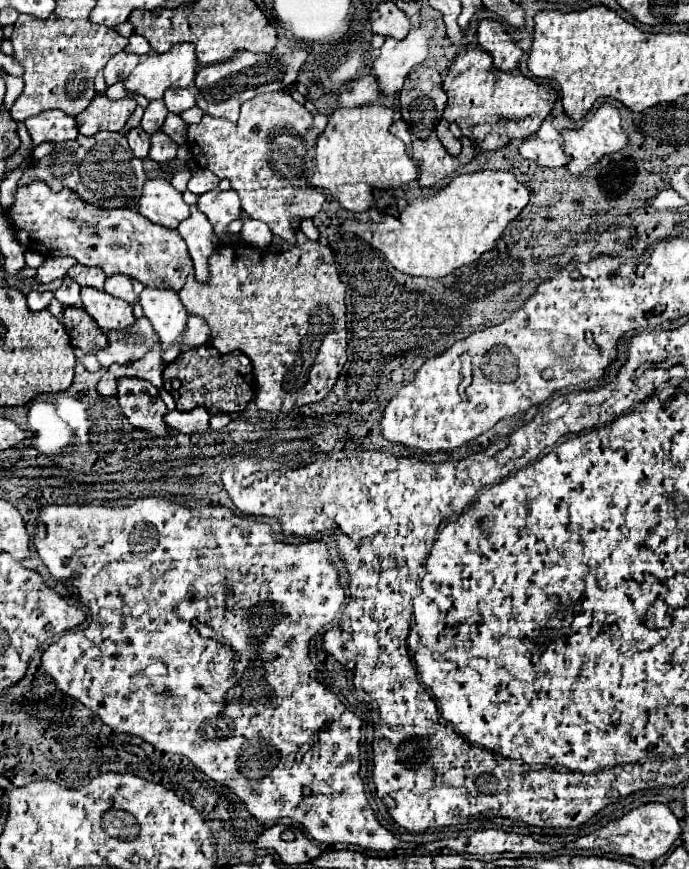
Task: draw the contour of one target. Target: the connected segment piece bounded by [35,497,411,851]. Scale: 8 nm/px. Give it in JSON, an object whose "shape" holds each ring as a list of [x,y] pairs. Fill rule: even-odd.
{"shape":[[[141,497],[133,499],[127,507],[105,507],[105,505],[45,505],[41,509],[41,521],[45,525],[45,539],[35,541],[35,549],[49,569],[49,573],[63,581],[77,599],[91,611],[91,625],[83,631],[63,633],[57,643],[51,643],[41,657],[41,669],[49,675],[55,685],[69,697],[81,701],[87,709],[97,713],[105,725],[117,733],[127,733],[141,737],[151,743],[157,751],[175,753],[187,757],[197,769],[207,773],[215,783],[229,787],[247,807],[247,811],[259,821],[277,821],[283,817],[299,821],[307,833],[327,845],[349,843],[373,851],[393,851],[408,848],[411,844],[401,841],[389,833],[373,815],[373,809],[367,803],[363,781],[359,777],[359,737],[361,737],[361,719],[347,711],[347,707],[337,699],[329,687],[321,683],[313,671],[315,663],[309,657],[309,641],[313,635],[329,625],[345,599],[345,591],[339,581],[339,569],[329,559],[329,547],[325,541],[307,541],[307,543],[285,543],[277,541],[271,525],[235,515],[225,505],[207,505],[207,507],[183,507],[173,503],[167,497]],[[117,655],[127,657],[127,661],[113,661]]]}

